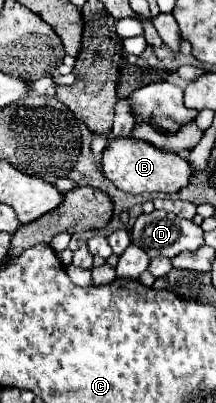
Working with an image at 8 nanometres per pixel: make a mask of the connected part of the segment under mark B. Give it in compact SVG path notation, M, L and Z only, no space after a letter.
M109 138L103 150L101 172L123 192L129 194L147 194L147 192L163 192L175 194L183 186L187 186L191 178L189 162L169 150L155 148L151 142L135 140L135 138Z

